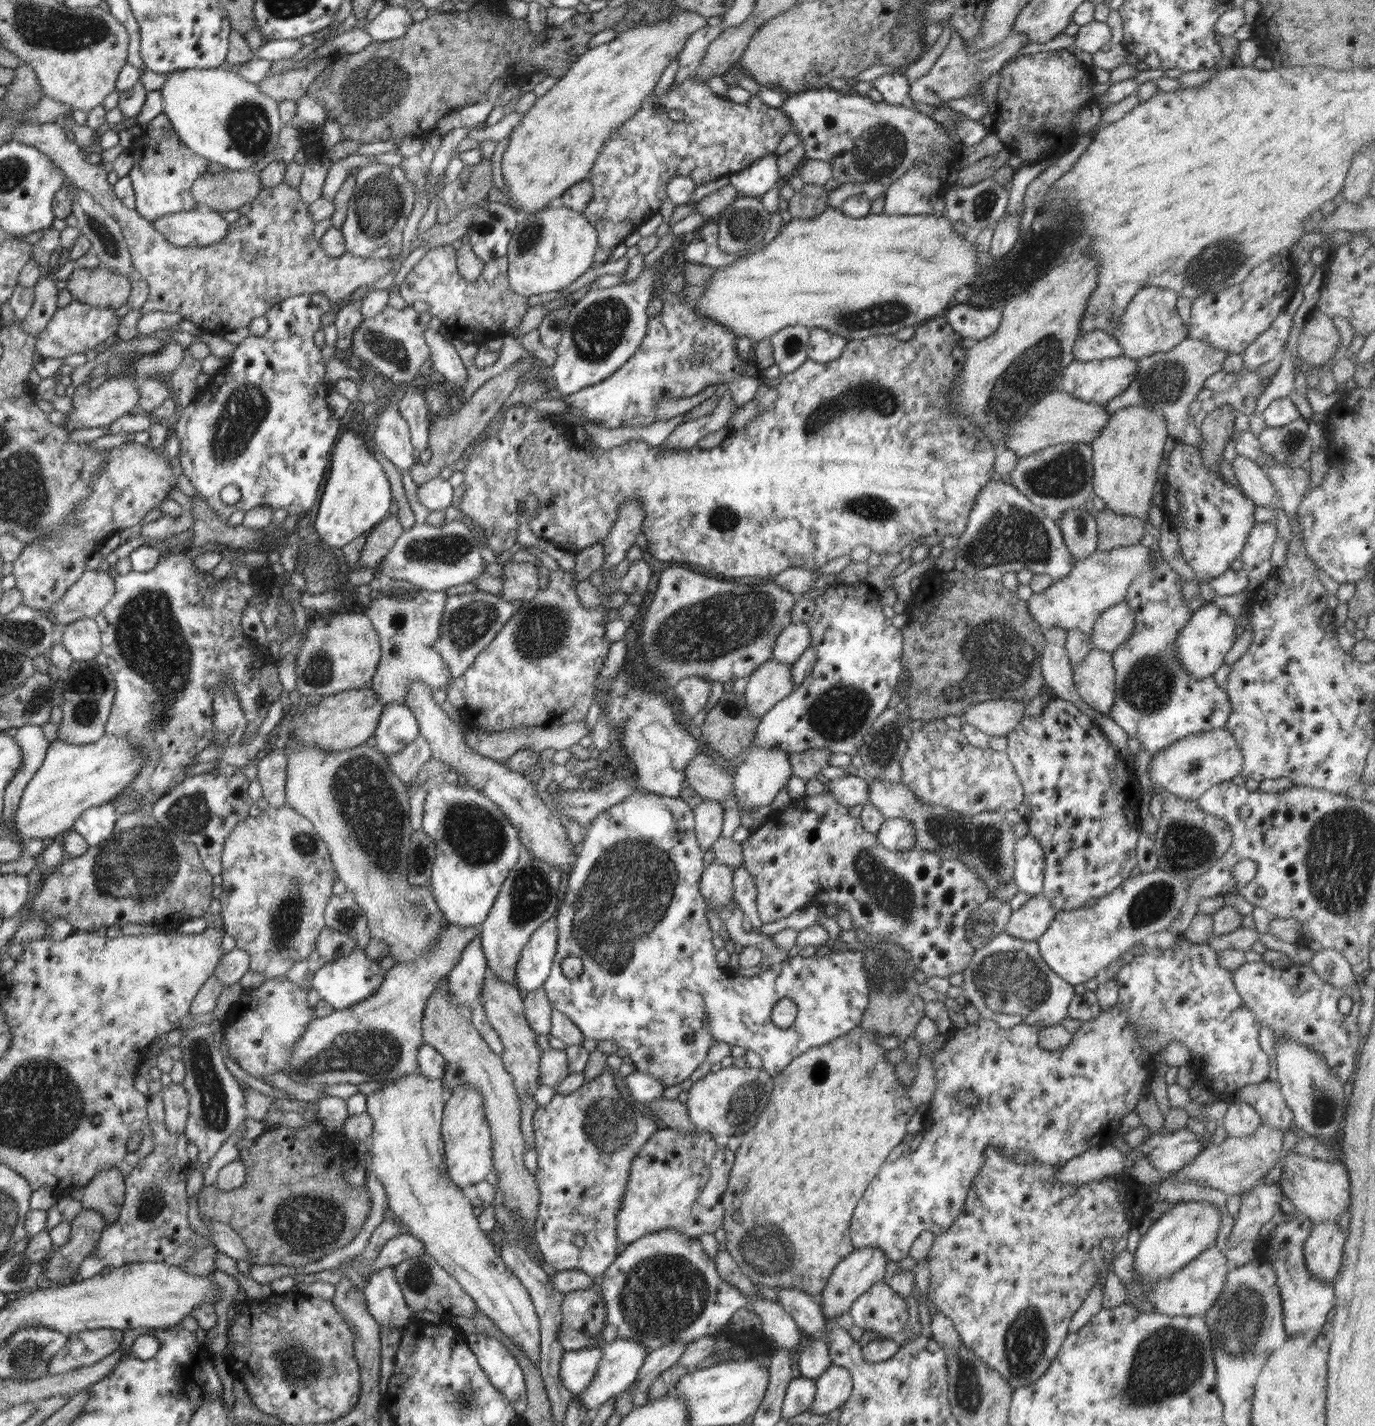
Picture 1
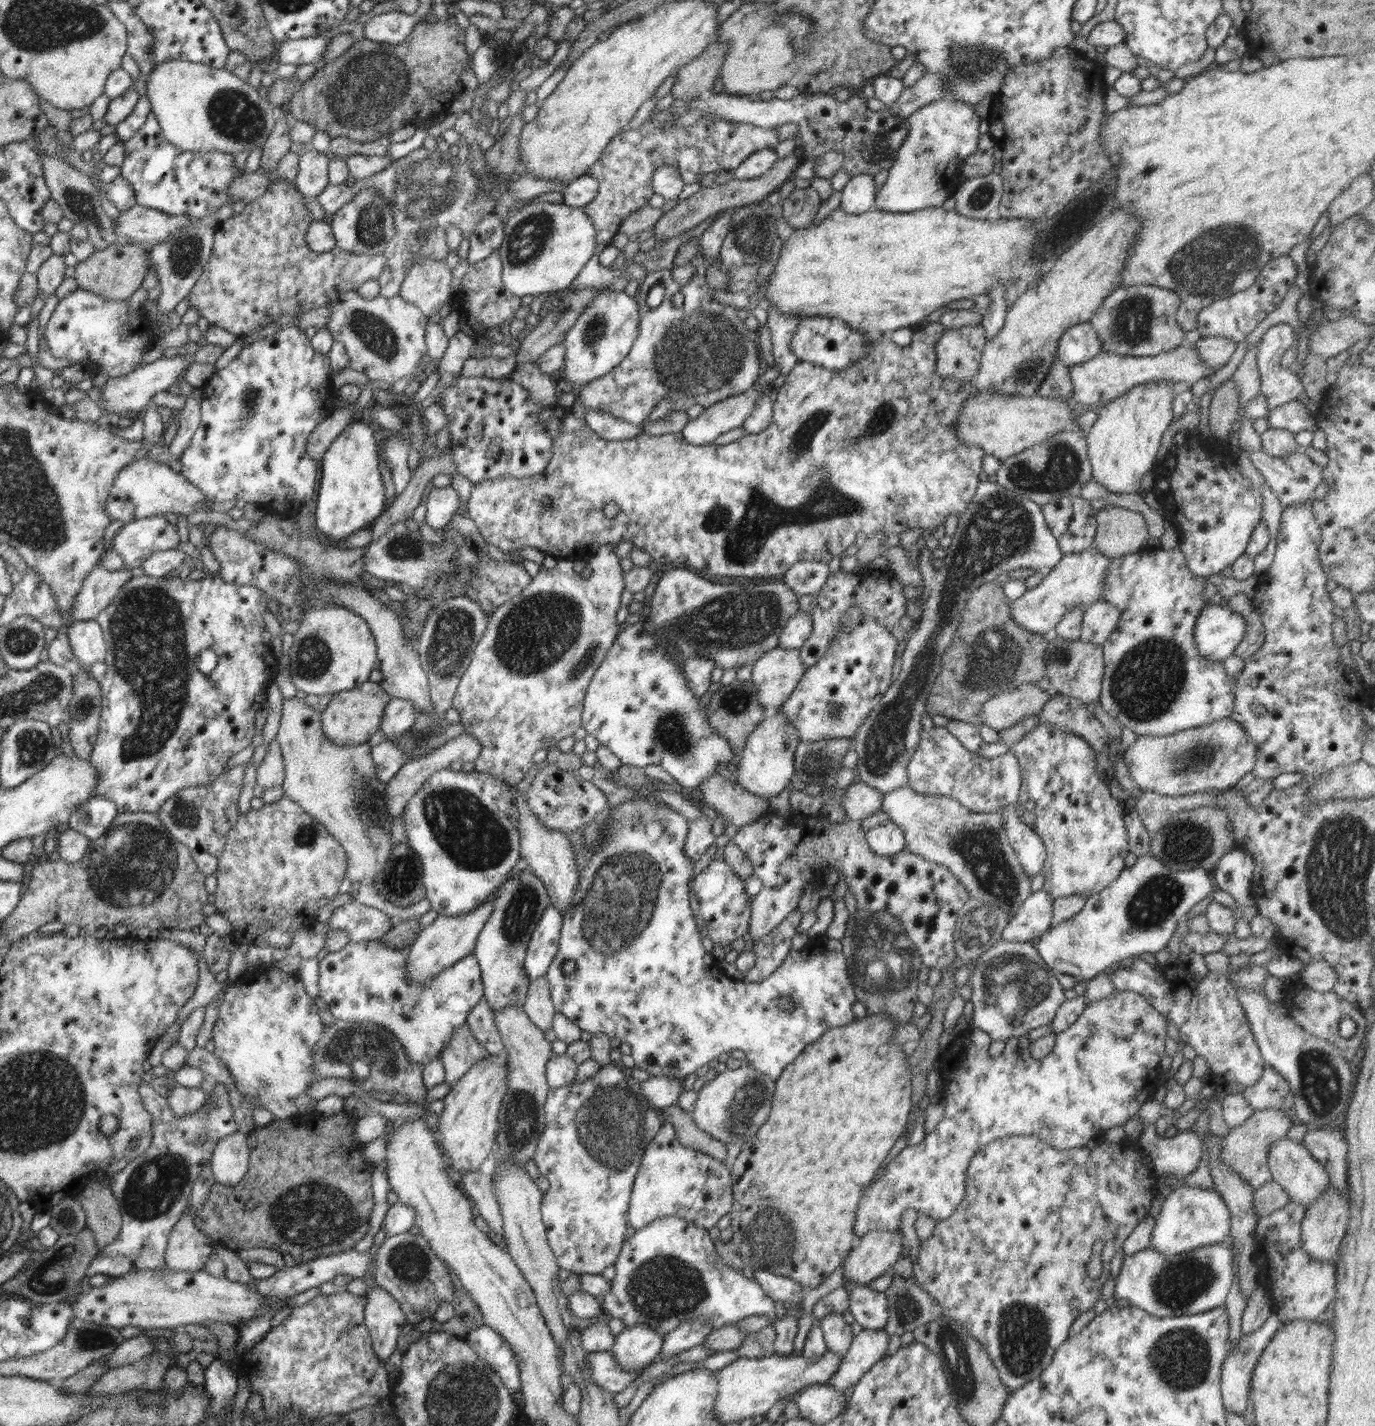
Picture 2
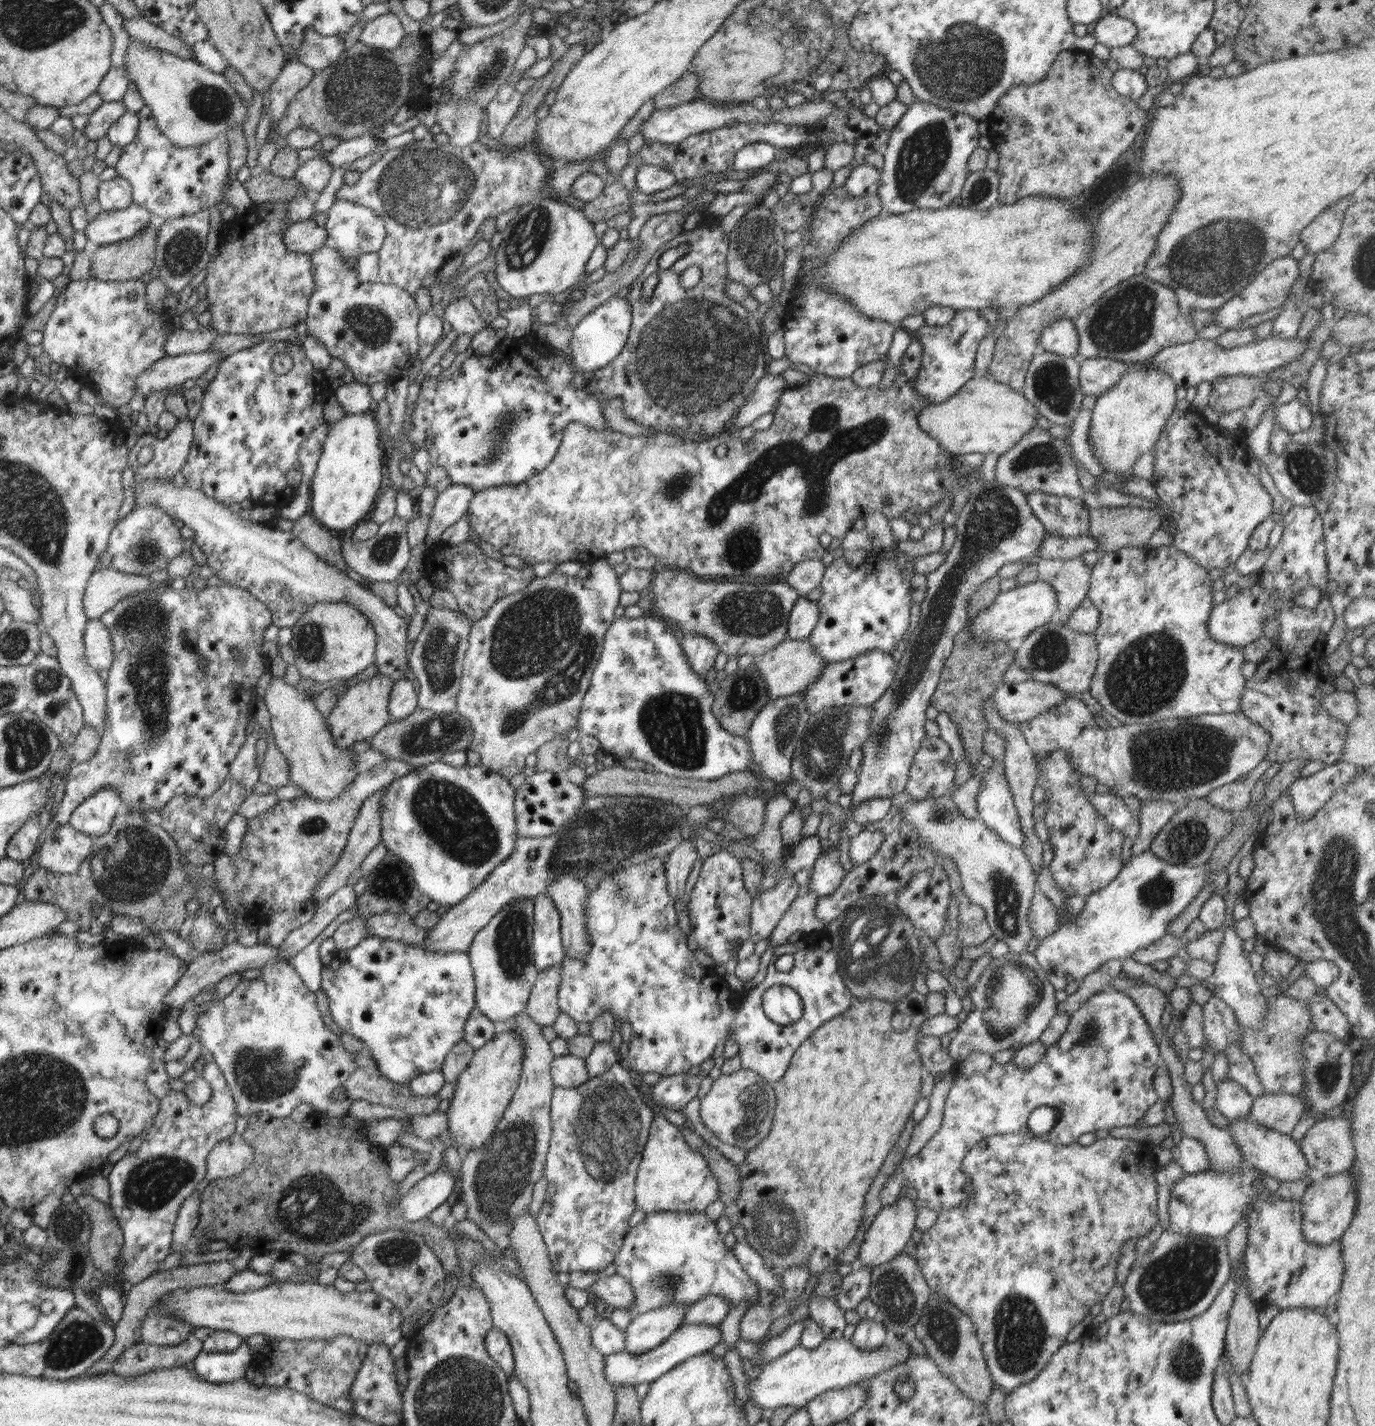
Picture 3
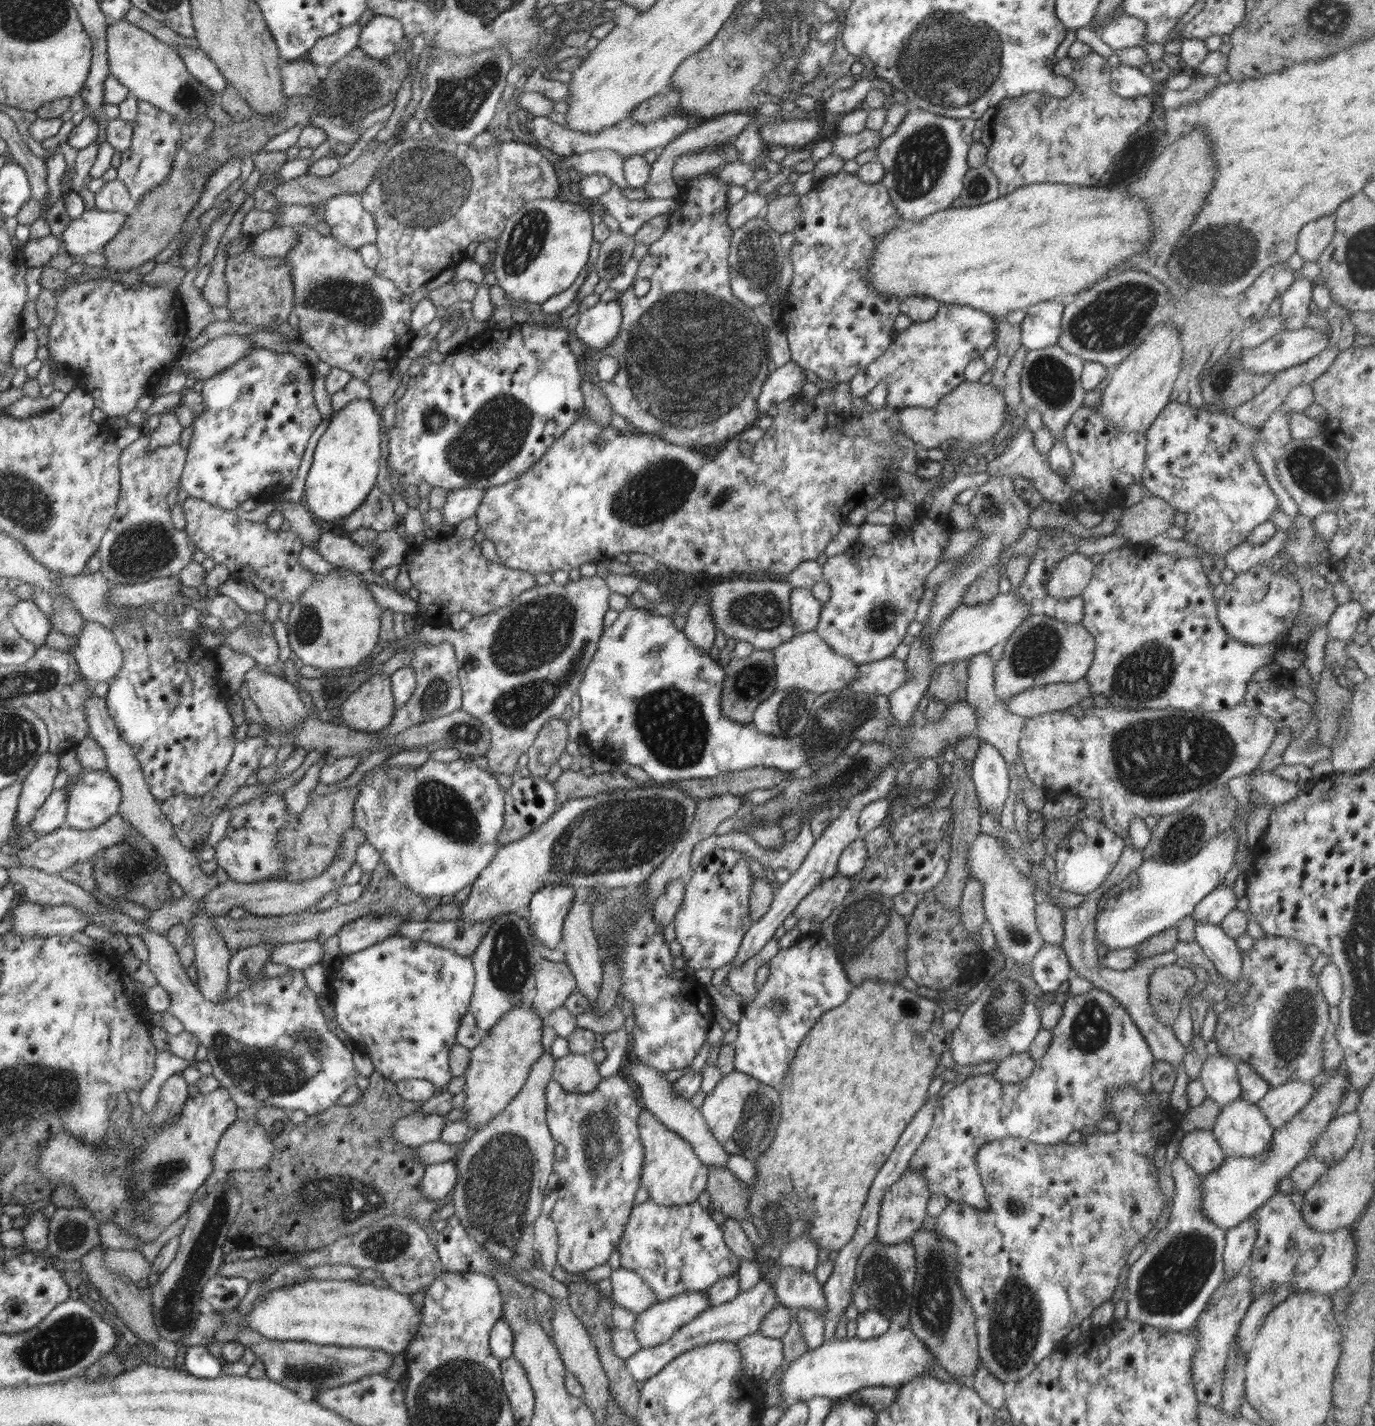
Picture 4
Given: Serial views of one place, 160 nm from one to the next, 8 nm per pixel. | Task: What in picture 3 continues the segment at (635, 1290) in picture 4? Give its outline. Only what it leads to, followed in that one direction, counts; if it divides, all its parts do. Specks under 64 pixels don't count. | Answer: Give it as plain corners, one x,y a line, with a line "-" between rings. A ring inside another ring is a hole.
600,1270
598,1276
589,1293
602,1308
605,1310
629,1308
633,1304
632,1286
623,1276
618,1273
609,1276
604,1270

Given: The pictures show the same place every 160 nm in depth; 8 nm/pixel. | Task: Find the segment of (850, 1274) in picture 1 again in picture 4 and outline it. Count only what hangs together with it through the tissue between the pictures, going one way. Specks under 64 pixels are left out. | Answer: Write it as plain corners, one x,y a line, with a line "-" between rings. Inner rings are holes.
906,1170
901,1177
893,1182
884,1193
876,1238
883,1245
895,1245
910,1241
911,1236
922,1227
927,1215
927,1206
931,1197
931,1190
927,1180
918,1171

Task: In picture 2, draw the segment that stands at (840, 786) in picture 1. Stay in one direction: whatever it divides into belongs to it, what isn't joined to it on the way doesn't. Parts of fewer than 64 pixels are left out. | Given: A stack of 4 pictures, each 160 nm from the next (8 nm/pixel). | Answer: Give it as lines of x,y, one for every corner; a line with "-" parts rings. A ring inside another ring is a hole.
862,781
853,782
847,790
838,793
849,821
862,822
882,808
883,793

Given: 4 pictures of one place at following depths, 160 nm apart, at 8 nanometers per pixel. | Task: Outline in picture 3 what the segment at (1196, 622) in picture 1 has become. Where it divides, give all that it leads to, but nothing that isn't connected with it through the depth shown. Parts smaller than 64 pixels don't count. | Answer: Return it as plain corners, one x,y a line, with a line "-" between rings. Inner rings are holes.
1257,581
1250,588
1240,588
1238,595
1234,598
1225,599
1221,604
1213,606
1207,620
1208,632
1213,639
1223,645
1243,649
1264,635
1264,623
1268,619
1274,619
1276,615
1278,615
1278,610
1276,610
1274,598

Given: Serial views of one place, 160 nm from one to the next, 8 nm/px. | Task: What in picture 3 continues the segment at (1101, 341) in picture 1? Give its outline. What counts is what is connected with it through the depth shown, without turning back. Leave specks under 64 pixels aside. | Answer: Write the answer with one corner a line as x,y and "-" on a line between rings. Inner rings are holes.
1054,319
1041,331
1040,345
1042,350
1060,356
1079,359
1077,350
1078,345
1080,345
1080,339
1078,339
1073,319

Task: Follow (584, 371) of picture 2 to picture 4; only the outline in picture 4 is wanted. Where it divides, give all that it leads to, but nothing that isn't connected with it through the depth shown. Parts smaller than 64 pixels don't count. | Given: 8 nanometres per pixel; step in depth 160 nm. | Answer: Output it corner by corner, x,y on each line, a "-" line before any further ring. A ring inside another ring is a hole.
616,300
599,301
580,313
573,337
582,342
586,354
599,351
614,342
622,321
621,306

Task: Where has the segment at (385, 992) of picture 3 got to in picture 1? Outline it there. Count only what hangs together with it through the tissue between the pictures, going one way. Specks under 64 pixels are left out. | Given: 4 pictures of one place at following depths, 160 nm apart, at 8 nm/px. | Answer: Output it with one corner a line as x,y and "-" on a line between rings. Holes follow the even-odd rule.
477,936
465,946
456,966
447,974
451,1005
476,1005
487,975
487,960
-
357,947
348,956
326,962
316,970
311,988
316,990
320,999
333,1006
334,1010
340,1011
370,998
382,984
385,971
380,965
380,961
369,959
364,950

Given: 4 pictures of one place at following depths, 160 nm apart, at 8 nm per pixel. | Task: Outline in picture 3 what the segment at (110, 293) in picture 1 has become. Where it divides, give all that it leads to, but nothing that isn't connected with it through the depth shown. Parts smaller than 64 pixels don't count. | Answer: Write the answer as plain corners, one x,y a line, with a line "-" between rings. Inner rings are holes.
158,222
144,227
128,240
99,245
91,261
91,278
126,282
140,279
155,265

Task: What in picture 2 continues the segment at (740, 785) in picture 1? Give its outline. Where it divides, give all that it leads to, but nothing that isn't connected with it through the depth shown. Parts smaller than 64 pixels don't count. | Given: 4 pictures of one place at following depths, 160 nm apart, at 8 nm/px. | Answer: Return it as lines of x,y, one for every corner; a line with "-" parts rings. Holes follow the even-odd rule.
776,710
767,712
766,717
748,735
738,771
735,772
738,784
749,793
767,800
780,794
795,774
795,752
800,741
796,727
786,715

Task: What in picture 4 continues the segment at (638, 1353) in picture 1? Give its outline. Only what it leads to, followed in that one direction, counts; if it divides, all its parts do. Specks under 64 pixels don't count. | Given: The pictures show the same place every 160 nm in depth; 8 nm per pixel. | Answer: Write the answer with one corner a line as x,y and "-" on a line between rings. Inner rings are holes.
688,1291
665,1301
658,1301
638,1314
633,1331
641,1348
658,1346
710,1306
708,1294

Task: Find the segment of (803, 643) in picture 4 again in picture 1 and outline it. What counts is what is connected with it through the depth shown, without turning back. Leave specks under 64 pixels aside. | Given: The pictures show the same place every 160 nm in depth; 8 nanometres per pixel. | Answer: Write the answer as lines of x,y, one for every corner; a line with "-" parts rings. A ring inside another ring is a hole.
770,657
748,677
744,693
749,713
753,717
760,718
766,714
776,702
786,698
795,688
790,676
791,666
776,661

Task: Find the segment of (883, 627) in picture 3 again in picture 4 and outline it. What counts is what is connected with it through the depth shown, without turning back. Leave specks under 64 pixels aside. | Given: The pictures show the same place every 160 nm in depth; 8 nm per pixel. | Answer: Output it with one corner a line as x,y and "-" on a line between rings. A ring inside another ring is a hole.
923,517
922,519
916,521
916,524
911,526
910,530
904,530
902,528
897,529
896,538
892,538
891,541
882,544
881,548
873,549
868,545
863,545
858,542
851,548
848,548
848,550
846,550
843,554
829,557
828,561
822,566
822,568
823,581
830,586
830,597
828,598
826,605
821,606
820,619
817,627
815,628
815,631
820,635
820,638
823,638
828,643
828,646
832,647
832,650
835,650
838,654
843,654
846,658
849,658
857,665
882,660
887,656
891,656
894,650
896,650
898,644
902,642
904,636
906,635
908,624
914,621
919,601
924,593
926,577
930,574
930,572
932,572
932,570
934,570
934,568
938,566
940,561
942,561
944,549
948,546
948,540
952,534
954,534
954,531
951,529
947,520
932,520
931,518

